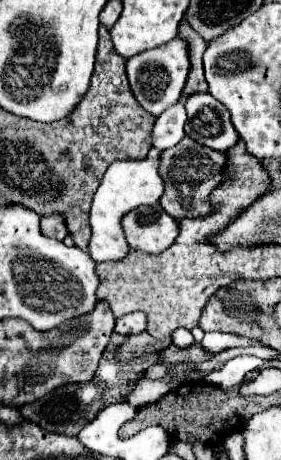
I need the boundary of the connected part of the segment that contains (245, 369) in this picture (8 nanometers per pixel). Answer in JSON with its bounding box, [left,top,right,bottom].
[206,356,264,388]

